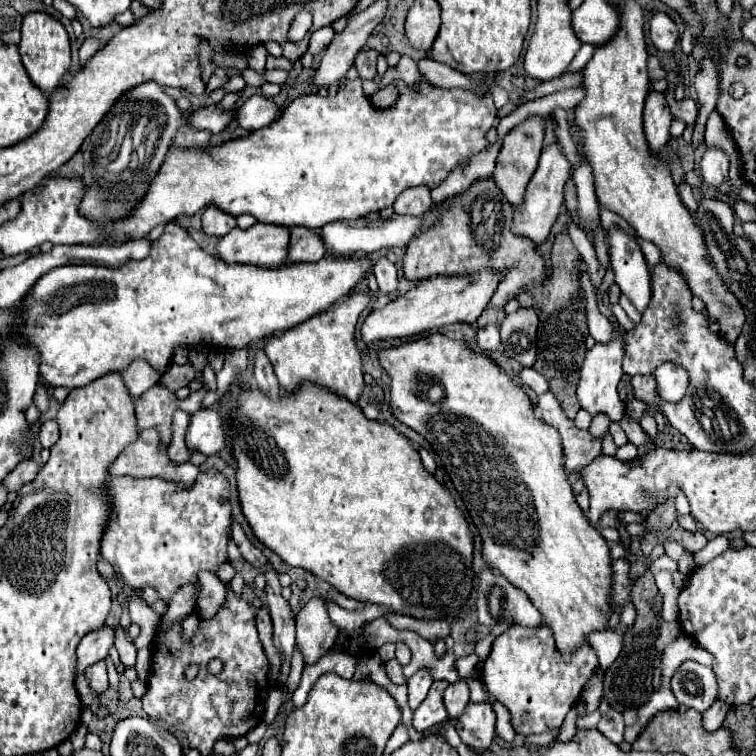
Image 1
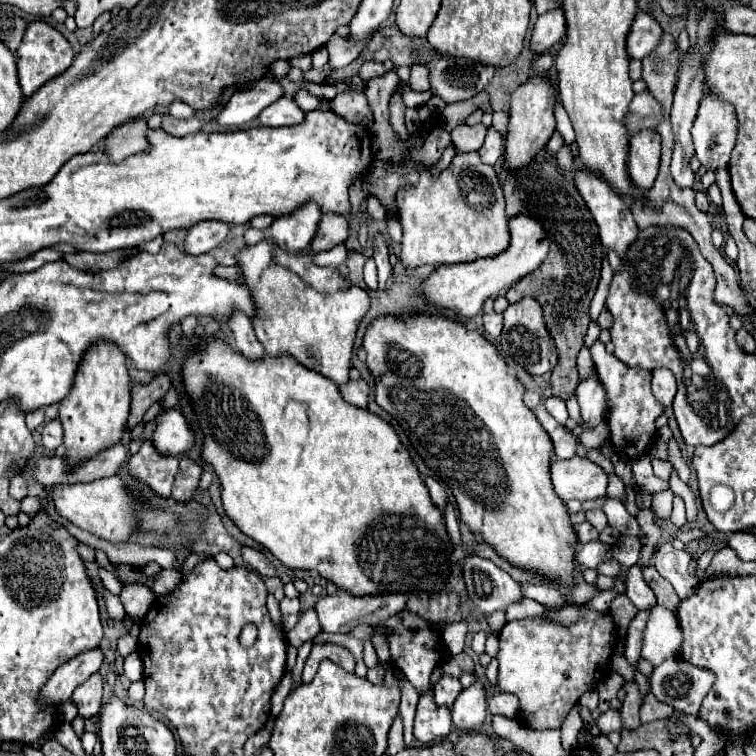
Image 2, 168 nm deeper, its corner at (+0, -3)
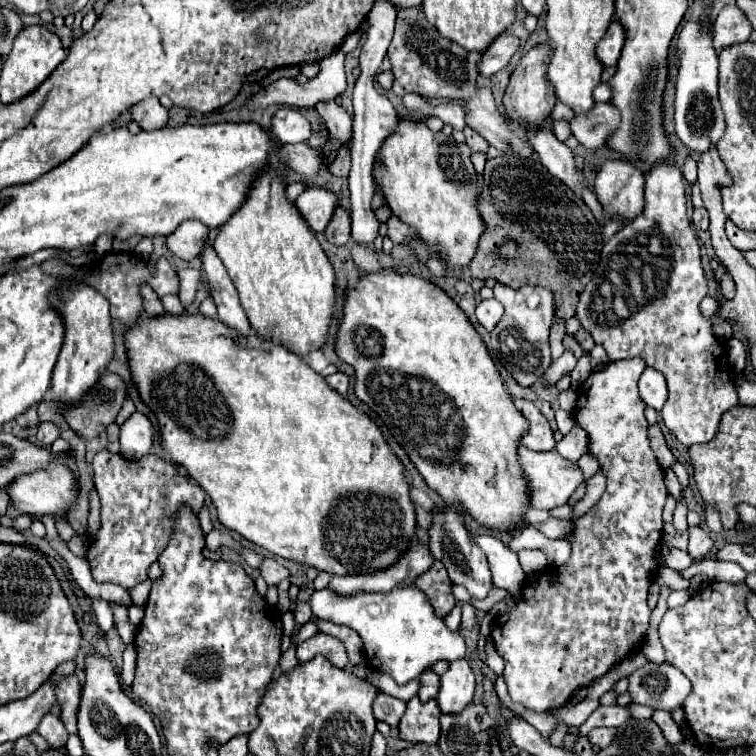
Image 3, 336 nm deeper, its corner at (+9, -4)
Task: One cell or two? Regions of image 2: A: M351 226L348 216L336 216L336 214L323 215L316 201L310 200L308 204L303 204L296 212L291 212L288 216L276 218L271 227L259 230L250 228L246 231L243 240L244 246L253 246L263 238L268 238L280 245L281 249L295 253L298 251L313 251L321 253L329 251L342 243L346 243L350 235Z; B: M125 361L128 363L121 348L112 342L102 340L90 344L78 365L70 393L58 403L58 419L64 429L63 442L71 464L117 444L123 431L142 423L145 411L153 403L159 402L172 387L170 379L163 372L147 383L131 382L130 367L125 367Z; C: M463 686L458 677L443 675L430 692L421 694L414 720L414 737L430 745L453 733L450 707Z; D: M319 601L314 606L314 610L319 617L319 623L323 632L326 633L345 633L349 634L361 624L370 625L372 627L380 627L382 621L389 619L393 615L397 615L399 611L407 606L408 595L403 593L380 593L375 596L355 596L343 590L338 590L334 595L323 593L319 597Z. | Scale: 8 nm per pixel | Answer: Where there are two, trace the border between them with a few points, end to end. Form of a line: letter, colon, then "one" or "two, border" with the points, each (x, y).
A: two, border (323, 215), (320, 218), (314, 236), (310, 240), (309, 250)
B: two, border (132, 382), (130, 384), (128, 415), (125, 422), (126, 428)
C: two, border (431, 690), (433, 699), (439, 705), (445, 705), (449, 708)
D: one

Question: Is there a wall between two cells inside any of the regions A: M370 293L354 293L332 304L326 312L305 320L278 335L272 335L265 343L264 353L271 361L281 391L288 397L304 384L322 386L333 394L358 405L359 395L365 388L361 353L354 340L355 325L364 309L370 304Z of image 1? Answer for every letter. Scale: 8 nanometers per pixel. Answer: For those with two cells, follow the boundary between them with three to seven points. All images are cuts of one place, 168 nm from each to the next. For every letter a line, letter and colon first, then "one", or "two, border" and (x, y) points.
A: one

